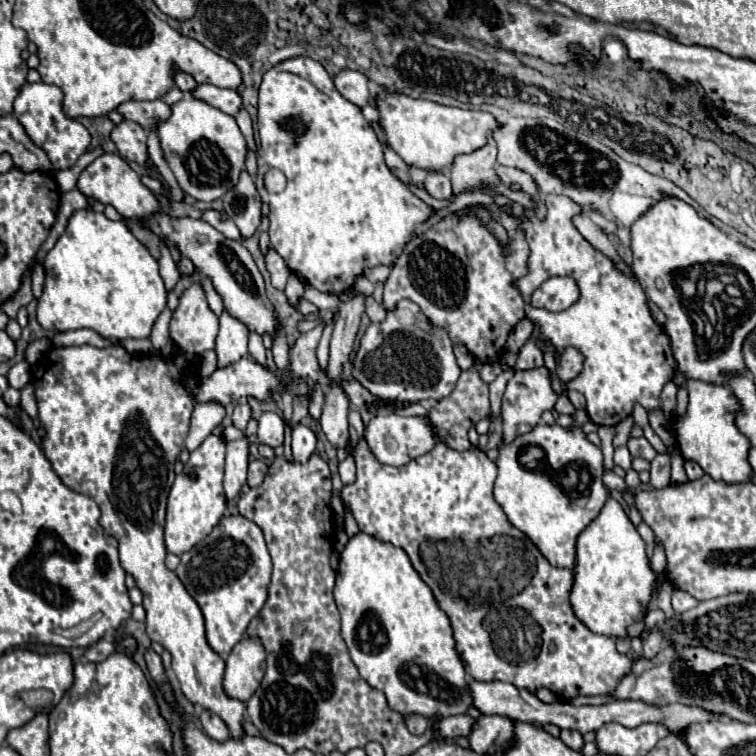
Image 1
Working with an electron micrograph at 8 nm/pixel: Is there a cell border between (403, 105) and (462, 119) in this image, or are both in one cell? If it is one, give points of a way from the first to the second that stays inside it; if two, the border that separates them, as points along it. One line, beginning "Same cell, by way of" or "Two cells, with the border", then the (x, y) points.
Same cell, by way of (432, 109)

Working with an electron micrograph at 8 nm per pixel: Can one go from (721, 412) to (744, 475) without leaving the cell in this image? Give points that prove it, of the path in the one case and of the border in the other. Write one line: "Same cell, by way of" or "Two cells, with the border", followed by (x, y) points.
Same cell, by way of (717, 422), (731, 457)

